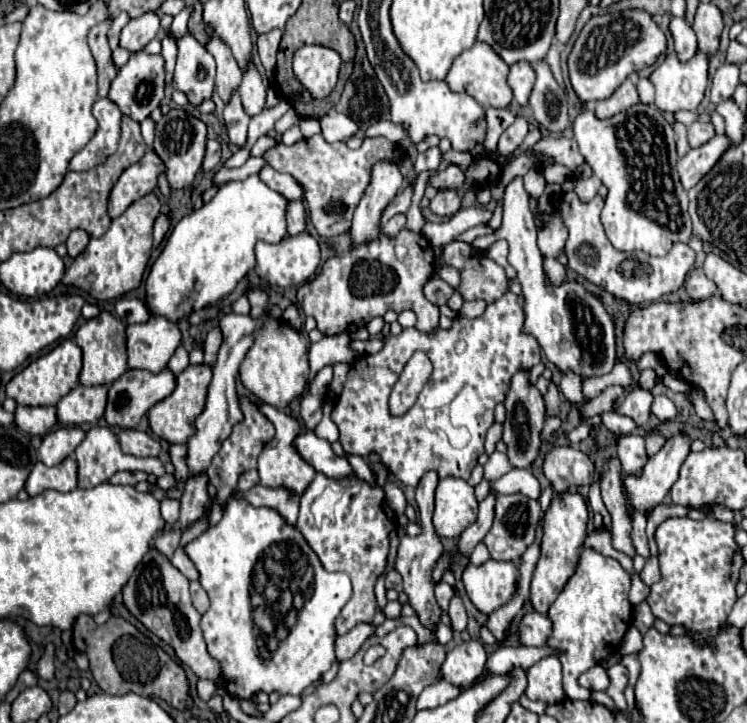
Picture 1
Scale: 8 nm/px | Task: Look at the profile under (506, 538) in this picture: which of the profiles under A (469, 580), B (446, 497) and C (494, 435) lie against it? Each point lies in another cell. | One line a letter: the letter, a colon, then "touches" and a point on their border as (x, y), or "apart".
A: touches (503, 560)
B: apart
C: apart

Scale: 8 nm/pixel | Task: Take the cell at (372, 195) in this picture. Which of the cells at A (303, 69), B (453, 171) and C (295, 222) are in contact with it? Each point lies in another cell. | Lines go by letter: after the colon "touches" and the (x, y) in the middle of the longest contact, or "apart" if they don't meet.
A: apart
B: apart
C: apart

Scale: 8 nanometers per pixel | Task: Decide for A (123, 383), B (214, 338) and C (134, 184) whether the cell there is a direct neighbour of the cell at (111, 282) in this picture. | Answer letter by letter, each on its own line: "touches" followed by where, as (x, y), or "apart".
A: apart
B: apart
C: touches (131, 203)

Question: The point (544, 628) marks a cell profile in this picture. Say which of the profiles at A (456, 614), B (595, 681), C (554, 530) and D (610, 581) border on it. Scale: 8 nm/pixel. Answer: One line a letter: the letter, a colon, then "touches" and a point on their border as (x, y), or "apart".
A: apart
B: apart
C: touches (538, 612)
D: touches (551, 629)

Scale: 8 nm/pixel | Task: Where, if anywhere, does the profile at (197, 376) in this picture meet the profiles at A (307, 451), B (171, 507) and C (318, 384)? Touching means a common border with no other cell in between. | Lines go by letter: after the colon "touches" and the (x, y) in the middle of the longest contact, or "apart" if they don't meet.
A: apart
B: apart
C: apart

